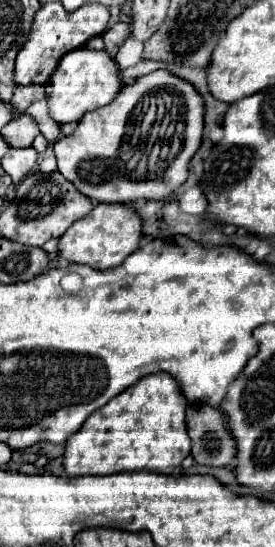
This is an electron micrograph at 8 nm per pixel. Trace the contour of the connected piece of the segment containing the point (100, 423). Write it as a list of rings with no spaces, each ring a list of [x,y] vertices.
[[[152,373],[94,411],[68,441],[62,467],[68,477],[112,475],[120,471],[152,471],[170,475],[190,455],[184,423],[186,399],[168,373]]]

